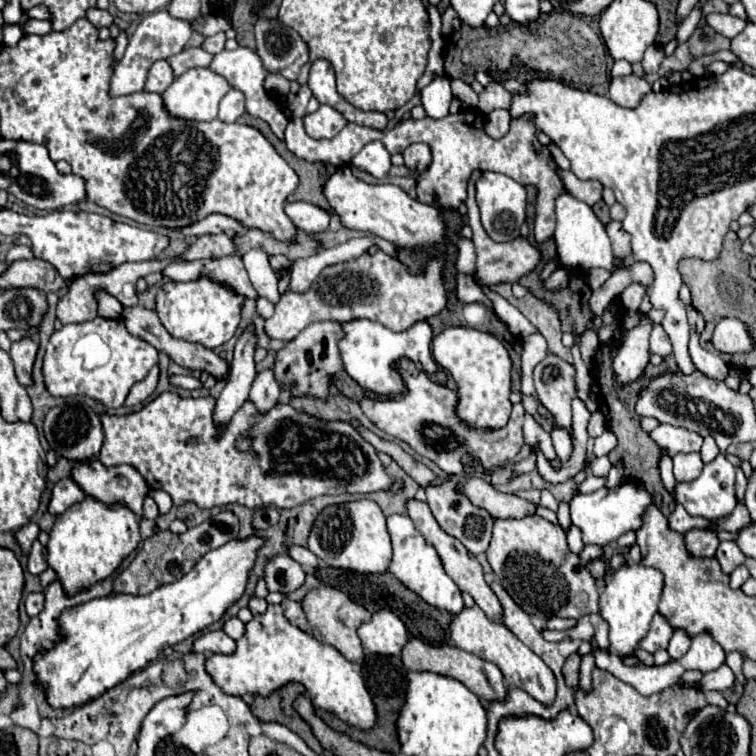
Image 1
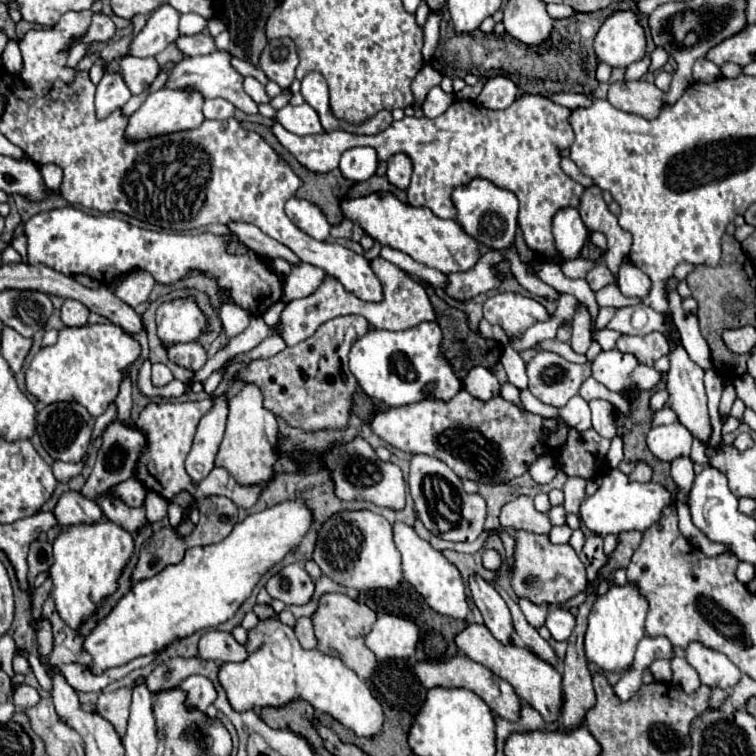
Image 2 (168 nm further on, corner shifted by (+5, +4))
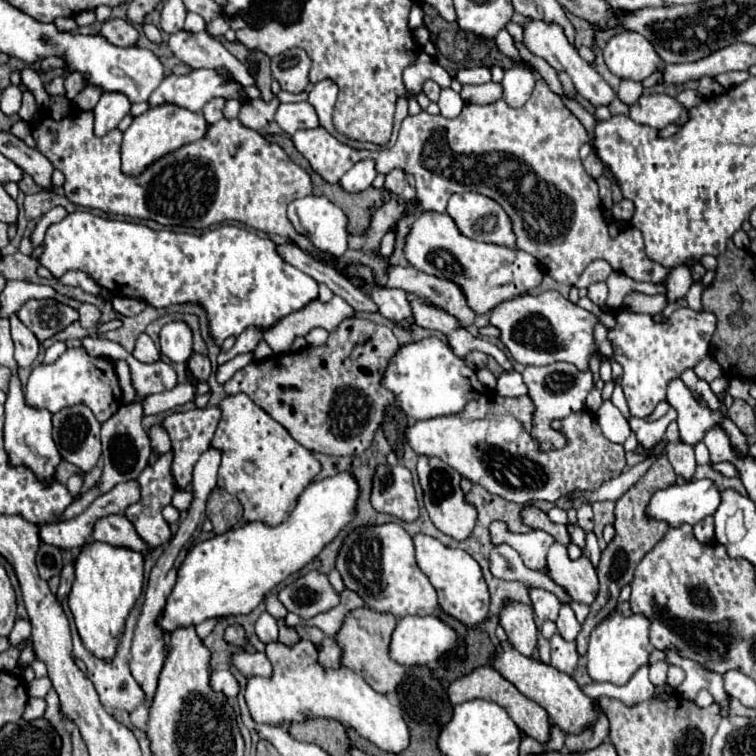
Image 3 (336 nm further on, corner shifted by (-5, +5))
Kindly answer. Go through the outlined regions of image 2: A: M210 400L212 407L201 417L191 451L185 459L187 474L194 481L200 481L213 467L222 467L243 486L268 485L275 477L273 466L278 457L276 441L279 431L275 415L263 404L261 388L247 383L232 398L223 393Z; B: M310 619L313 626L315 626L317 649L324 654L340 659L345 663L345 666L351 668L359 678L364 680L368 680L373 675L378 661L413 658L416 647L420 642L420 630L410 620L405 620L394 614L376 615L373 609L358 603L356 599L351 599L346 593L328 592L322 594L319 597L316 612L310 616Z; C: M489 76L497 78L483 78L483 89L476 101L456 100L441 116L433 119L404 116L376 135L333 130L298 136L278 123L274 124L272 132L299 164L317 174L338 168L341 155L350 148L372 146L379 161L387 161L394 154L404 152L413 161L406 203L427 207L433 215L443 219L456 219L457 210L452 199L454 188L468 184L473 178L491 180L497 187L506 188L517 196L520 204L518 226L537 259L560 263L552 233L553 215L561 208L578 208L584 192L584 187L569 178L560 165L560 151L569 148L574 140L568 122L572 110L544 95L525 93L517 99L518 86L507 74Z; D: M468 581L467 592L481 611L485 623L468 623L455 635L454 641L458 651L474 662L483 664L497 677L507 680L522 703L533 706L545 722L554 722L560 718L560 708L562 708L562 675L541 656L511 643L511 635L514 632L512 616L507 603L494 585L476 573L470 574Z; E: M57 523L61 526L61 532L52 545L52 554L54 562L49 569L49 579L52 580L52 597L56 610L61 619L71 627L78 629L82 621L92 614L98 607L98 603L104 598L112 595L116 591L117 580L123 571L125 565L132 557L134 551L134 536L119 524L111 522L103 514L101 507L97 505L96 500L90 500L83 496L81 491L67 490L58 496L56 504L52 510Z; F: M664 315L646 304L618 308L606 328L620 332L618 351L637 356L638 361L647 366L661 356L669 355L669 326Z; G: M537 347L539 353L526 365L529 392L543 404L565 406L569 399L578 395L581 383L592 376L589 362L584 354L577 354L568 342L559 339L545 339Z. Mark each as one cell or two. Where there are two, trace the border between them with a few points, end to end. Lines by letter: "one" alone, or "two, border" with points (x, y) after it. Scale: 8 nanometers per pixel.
A: two, border (228, 398), (228, 413), (225, 417), (222, 440), (214, 459), (215, 466)
B: two, border (378, 615), (363, 640), (366, 647), (378, 660)
C: two, border (516, 99), (503, 109), (488, 109), (475, 102)
D: two, border (484, 623), (487, 629), (500, 641), (510, 643)
E: two, border (104, 515), (92, 522), (80, 521), (61, 527)
F: two, border (622, 335), (645, 335), (653, 330), (660, 331), (666, 335)
G: two, border (540, 350), (553, 351), (569, 361), (587, 362)

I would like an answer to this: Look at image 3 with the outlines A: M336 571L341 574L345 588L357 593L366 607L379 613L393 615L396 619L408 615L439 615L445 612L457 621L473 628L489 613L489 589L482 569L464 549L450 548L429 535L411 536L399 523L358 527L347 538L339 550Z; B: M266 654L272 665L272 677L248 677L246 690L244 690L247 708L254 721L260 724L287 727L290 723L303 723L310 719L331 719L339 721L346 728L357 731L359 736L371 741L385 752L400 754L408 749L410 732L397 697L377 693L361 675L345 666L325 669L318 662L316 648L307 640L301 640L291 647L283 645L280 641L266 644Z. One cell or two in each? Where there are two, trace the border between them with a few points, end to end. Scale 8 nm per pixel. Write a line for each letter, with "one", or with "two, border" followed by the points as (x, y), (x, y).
A: two, border (412, 536), (416, 564), (434, 588), (441, 611)
B: one

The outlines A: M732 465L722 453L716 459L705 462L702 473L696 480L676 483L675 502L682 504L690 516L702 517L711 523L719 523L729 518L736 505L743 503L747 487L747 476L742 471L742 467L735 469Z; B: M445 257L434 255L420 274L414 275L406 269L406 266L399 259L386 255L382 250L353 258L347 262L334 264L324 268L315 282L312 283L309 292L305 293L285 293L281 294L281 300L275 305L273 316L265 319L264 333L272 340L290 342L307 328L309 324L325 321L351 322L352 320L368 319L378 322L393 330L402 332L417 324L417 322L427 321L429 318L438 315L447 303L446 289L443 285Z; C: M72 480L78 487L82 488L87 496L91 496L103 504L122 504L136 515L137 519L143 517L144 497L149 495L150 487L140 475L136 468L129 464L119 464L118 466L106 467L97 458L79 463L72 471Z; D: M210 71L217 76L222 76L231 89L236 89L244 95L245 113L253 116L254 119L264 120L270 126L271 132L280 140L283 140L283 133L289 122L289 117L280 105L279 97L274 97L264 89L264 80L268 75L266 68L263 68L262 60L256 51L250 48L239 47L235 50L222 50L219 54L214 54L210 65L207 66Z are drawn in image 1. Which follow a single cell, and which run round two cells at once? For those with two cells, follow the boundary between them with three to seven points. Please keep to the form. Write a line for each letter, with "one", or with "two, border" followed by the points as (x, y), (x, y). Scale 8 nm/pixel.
A: two, border (735, 469), (734, 490), (735, 497), (739, 502)
B: one
C: one
D: one

